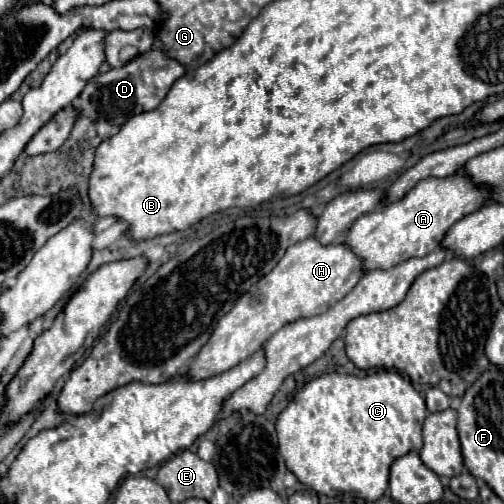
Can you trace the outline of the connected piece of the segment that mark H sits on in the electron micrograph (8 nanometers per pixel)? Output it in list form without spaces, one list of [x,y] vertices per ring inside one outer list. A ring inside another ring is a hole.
[[[310,236],[290,246],[274,270],[260,278],[218,322],[210,340],[204,344],[184,374],[192,380],[202,380],[226,372],[228,368],[252,356],[252,352],[268,342],[284,324],[326,312],[358,284],[362,274],[362,258],[342,242],[324,246],[314,236]]]

